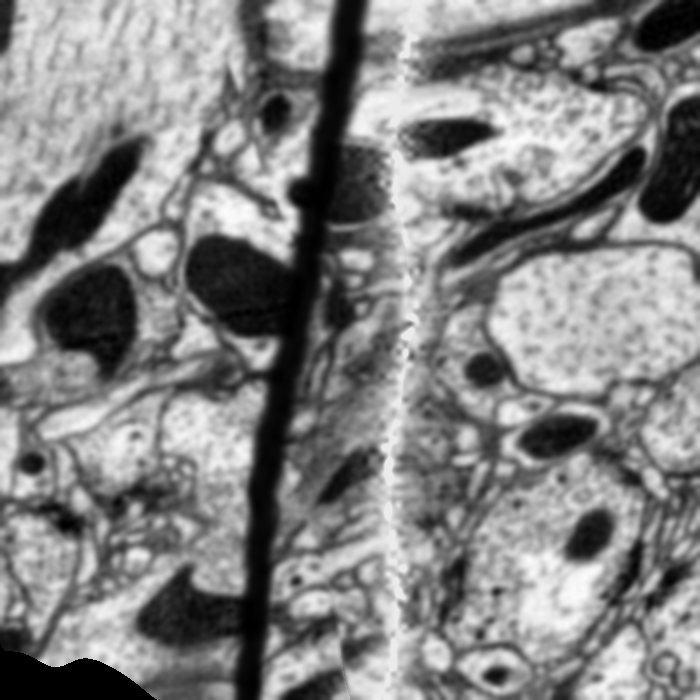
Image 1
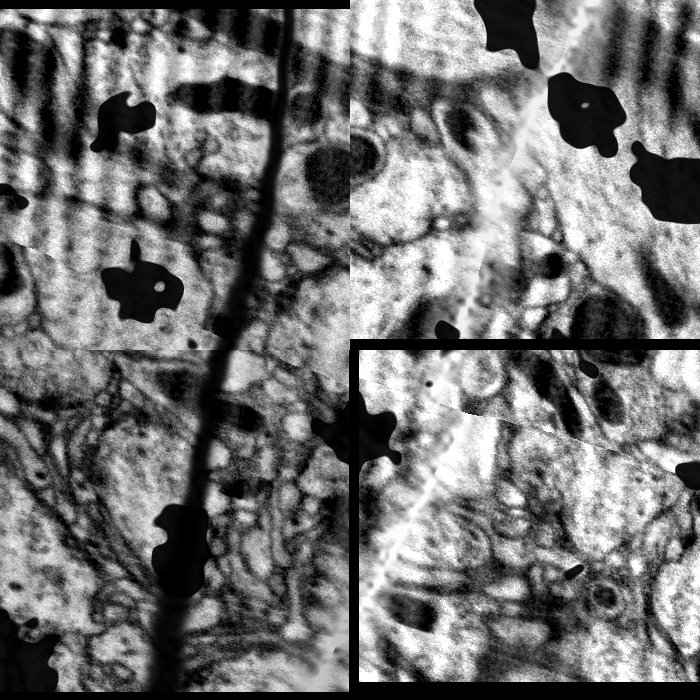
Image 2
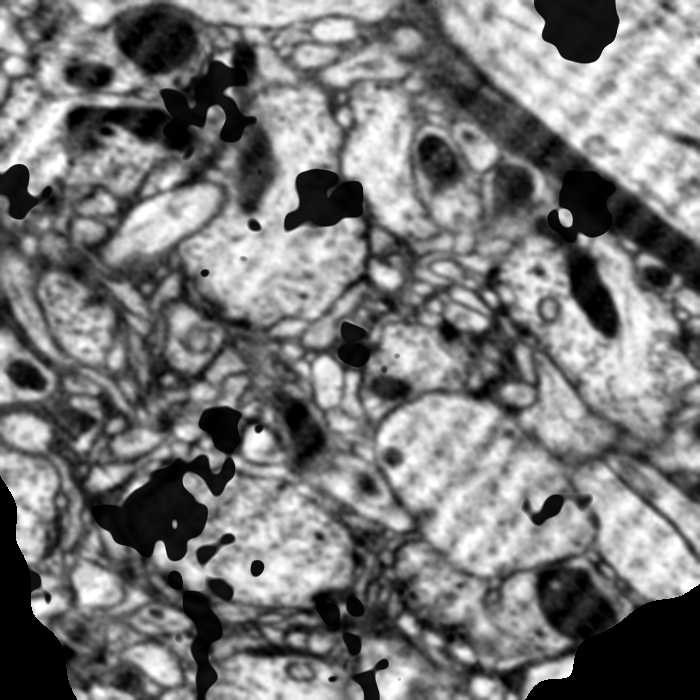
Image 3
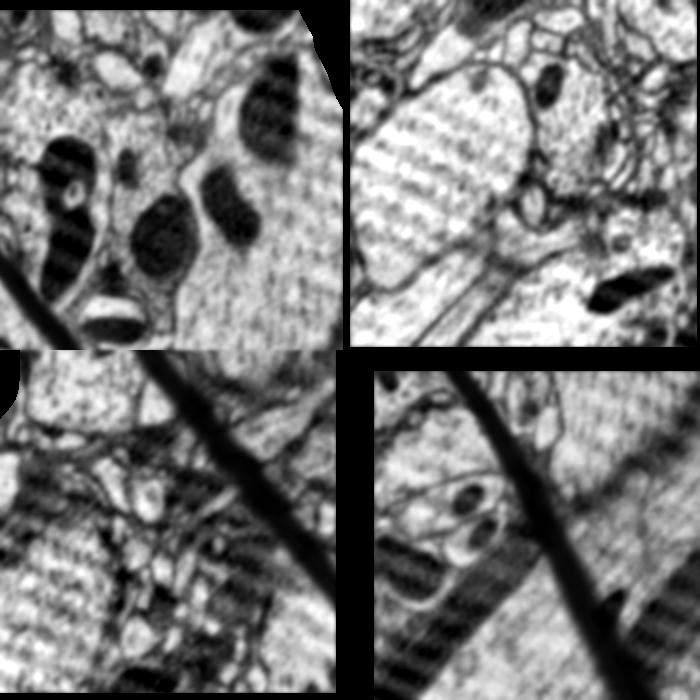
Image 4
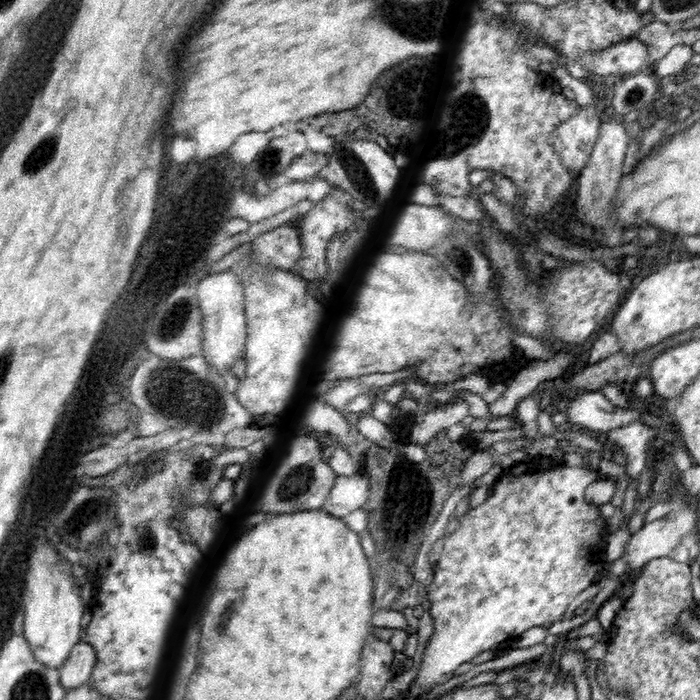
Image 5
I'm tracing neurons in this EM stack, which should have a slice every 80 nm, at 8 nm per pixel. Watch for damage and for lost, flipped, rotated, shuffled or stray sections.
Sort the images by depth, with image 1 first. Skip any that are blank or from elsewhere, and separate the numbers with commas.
1, 2, 3, 4, 5

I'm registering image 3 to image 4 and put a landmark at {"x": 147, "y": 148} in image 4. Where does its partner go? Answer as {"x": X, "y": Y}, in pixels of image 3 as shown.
{"x": 66, "y": 61}

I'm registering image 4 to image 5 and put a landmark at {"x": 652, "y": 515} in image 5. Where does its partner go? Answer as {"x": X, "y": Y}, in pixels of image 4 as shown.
{"x": 22, "y": 492}

